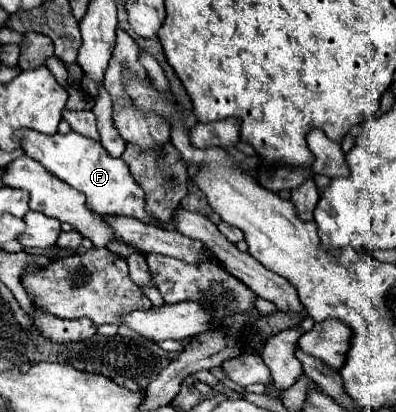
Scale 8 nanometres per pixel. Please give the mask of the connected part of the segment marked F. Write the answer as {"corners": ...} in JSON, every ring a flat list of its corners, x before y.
{"corners":[[19,131,21,145,25,155,39,161,47,171,51,171,55,177,65,181,67,185,75,187,77,191,85,193,87,207,101,215,123,215,123,217,135,217,145,223,153,223,161,227,161,221,153,215,147,215,145,211,145,193,135,183,133,175,129,173,129,167,123,159,113,159,99,141,87,139,79,133,67,133,67,135,43,135,37,131]]}

